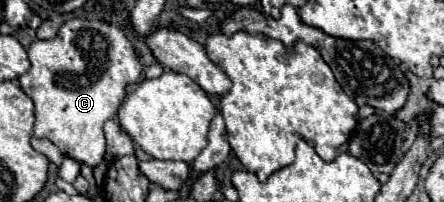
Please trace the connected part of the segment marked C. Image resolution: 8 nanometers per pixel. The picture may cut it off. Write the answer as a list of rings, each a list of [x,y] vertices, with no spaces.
[[[68,20],[52,40],[34,40],[28,48],[28,58],[32,62],[30,70],[18,78],[22,90],[34,102],[34,136],[46,138],[60,148],[60,152],[76,162],[88,166],[98,166],[104,160],[106,138],[102,126],[108,118],[114,118],[124,96],[126,86],[138,82],[142,76],[142,64],[136,56],[132,42],[126,38],[124,30],[102,20]]]

